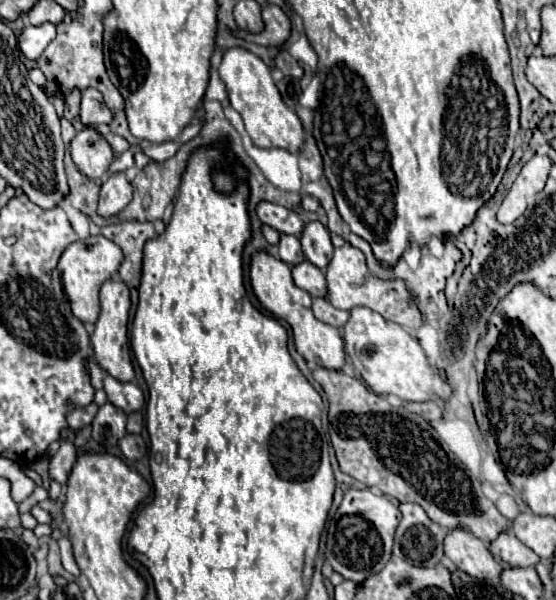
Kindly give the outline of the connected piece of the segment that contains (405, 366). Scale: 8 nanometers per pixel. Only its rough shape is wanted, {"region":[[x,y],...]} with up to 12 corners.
{"region":[[355,307],[343,339],[375,393],[447,401],[445,371],[377,311]]}

